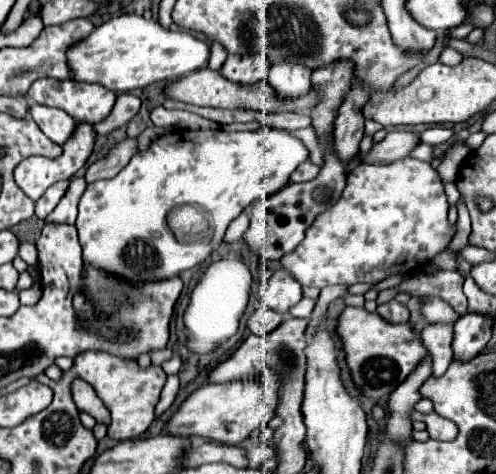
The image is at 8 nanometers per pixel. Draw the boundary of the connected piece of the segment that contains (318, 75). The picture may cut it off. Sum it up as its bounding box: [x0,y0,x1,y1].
[311,60,353,136]

